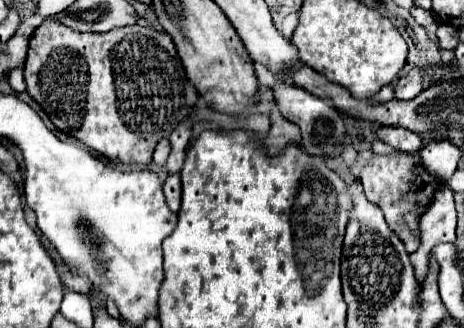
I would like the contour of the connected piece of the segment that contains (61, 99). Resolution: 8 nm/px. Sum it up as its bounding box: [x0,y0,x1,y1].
[25,21,199,167]

